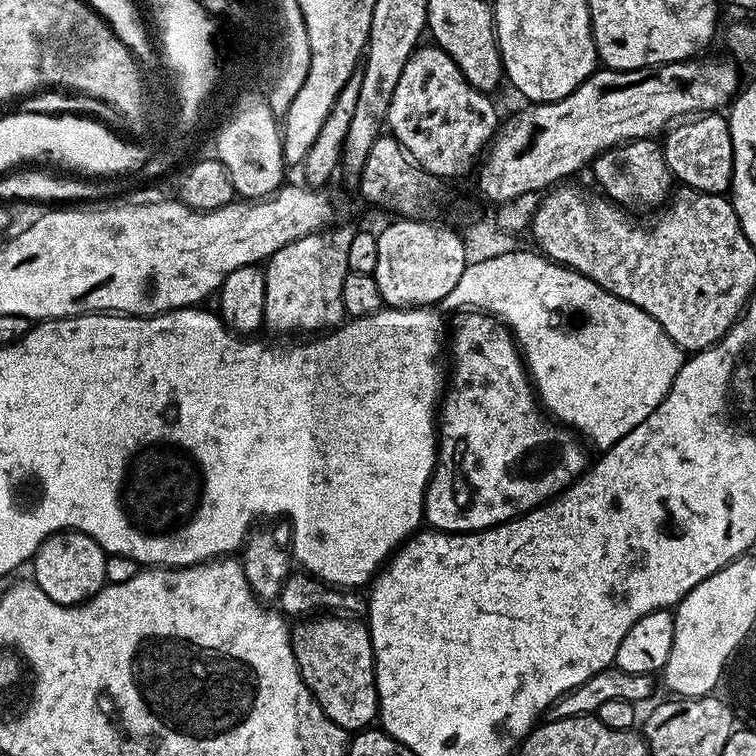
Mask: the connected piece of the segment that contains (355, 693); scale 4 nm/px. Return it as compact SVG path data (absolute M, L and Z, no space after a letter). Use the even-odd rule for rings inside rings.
M320 614L315 618L304 618L300 625L292 628L292 649L298 662L304 684L312 692L318 706L338 726L355 734L371 725L380 711L376 689L376 659L372 653L372 639L367 627L360 620L343 620L340 616Z

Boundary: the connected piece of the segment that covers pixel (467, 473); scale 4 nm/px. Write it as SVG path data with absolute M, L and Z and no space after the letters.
M464 310L459 313L456 321L450 324L450 352L452 348L452 372L447 373L446 387L442 393L440 407L438 409L438 447L436 450L436 468L432 472L432 477L428 483L428 489L424 495L424 520L433 529L442 532L480 532L483 528L493 528L496 524L505 524L508 520L513 520L515 516L523 516L532 508L537 508L540 504L545 504L554 496L560 495L564 489L569 488L589 467L590 459L584 453L585 445L581 437L570 428L565 428L563 424L549 418L544 409L540 407L536 390L532 386L532 381L528 374L528 369L524 366L524 361L520 354L520 349L516 342L516 337L501 320L488 315L487 312L475 310Z

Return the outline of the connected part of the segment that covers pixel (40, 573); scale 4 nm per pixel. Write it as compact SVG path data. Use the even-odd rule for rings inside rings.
M65 530L56 532L40 544L36 551L34 565L36 564L36 576L34 582L48 597L59 604L82 604L92 599L106 581L106 553L94 538L90 538L85 532L73 532Z

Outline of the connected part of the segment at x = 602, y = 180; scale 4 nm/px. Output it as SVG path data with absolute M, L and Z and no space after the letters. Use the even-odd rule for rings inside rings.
M652 138L630 140L627 144L608 148L592 161L590 172L596 175L597 182L604 187L601 188L603 195L612 203L628 210L656 207L659 209L669 199L674 188L674 177L664 161L664 149Z

